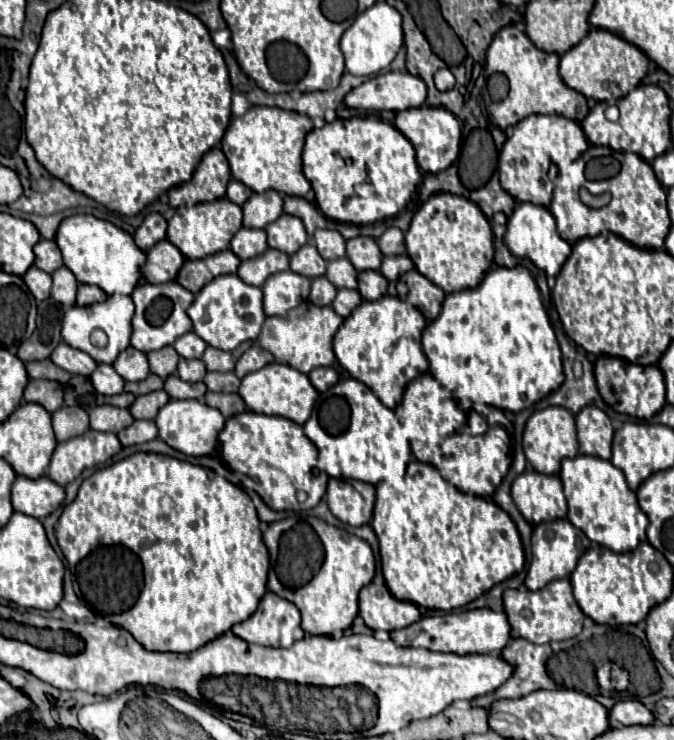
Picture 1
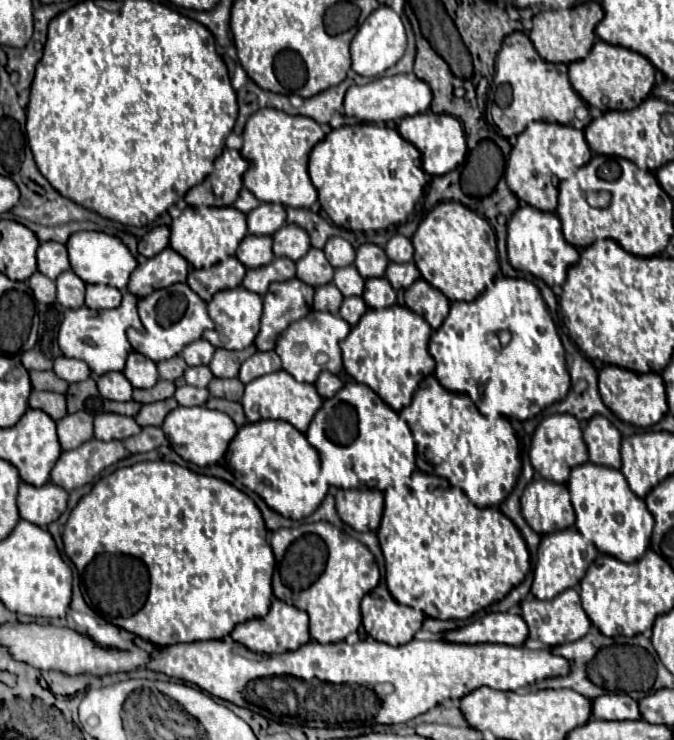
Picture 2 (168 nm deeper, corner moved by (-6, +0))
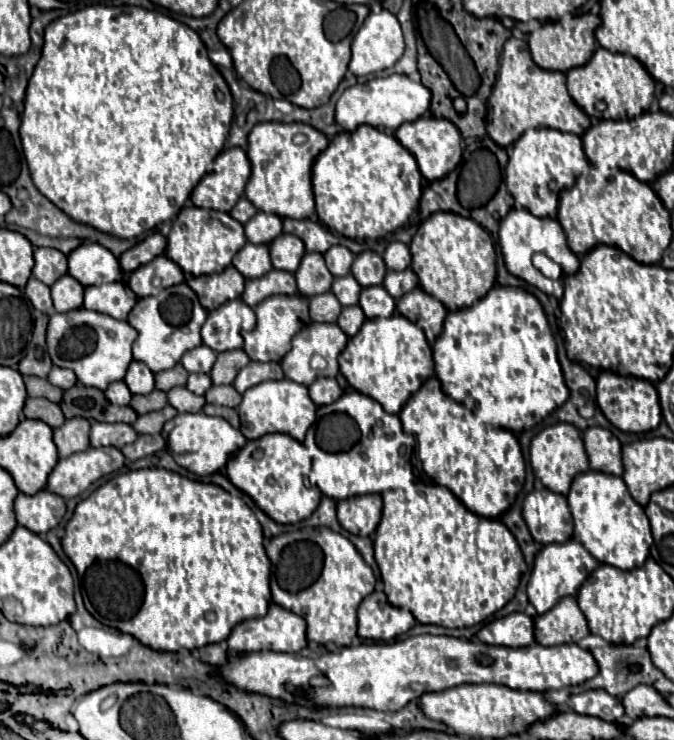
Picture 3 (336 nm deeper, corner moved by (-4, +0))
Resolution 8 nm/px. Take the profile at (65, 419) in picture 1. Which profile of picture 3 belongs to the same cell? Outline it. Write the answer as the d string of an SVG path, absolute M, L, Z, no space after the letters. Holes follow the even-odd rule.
M71 417L59 429L53 429L53 439L59 449L59 457L85 451L89 447L89 421L83 417Z

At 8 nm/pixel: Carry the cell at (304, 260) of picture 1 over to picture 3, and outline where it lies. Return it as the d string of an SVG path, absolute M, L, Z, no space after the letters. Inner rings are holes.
M305 253L299 269L295 271L297 289L303 297L313 297L331 289L333 275L329 273L321 253Z

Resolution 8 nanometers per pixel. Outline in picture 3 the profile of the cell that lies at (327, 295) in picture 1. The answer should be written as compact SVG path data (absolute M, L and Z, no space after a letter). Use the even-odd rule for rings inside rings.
M327 291L309 299L309 311L311 311L313 321L335 323L341 313L341 303L331 291Z

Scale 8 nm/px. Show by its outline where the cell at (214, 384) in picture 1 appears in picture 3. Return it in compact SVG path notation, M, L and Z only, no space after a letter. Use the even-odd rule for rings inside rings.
M213 385L207 393L205 393L207 403L213 405L225 405L225 407L237 407L243 399L243 395L233 387L233 385Z

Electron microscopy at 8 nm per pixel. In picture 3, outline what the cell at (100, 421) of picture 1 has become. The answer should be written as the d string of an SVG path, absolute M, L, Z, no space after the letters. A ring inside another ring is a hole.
M93 423L91 425L91 447L113 445L121 449L127 443L133 443L137 433L127 423Z

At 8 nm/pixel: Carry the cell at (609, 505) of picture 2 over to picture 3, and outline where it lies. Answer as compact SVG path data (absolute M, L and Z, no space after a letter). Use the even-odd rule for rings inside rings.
M585 471L573 479L571 491L567 495L569 511L573 513L573 537L579 541L597 561L615 565L619 569L633 569L643 565L650 556L651 529L643 507L631 497L627 485L621 477Z

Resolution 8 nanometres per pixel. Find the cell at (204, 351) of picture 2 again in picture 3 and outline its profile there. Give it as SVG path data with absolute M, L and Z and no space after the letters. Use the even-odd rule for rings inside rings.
M199 345L183 355L181 365L189 373L209 373L215 363L215 357L217 357L217 353L213 349L209 349L207 345Z

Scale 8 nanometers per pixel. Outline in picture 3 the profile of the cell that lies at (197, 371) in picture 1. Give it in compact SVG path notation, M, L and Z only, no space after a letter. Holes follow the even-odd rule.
M191 373L187 379L187 389L197 393L197 395L203 395L211 385L213 383L211 383L211 377L207 373Z

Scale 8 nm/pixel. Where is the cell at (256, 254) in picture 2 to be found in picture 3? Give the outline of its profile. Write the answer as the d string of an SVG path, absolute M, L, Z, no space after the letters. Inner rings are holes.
M245 243L245 247L233 257L233 267L247 279L255 279L273 269L267 245Z

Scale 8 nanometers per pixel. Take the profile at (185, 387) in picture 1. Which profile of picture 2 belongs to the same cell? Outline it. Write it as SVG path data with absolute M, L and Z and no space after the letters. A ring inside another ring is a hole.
M179 385L175 391L175 399L179 405L185 407L193 407L193 405L205 405L209 399L209 391L207 389L197 389L191 385Z

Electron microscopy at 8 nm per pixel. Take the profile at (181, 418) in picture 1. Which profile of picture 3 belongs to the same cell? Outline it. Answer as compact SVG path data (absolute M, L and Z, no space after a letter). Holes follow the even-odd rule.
M203 411L201 413L177 413L167 425L163 427L161 435L167 441L167 447L171 449L171 457L185 467L187 471L195 475L211 475L217 471L223 471L229 457L241 449L247 439L239 429L229 425L223 417L209 417Z

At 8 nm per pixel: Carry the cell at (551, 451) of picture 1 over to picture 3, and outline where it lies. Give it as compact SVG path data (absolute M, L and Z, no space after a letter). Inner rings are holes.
M555 423L551 427L545 427L531 441L531 467L533 467L533 473L547 489L551 489L553 493L567 495L573 477L589 469L581 431L571 423Z

